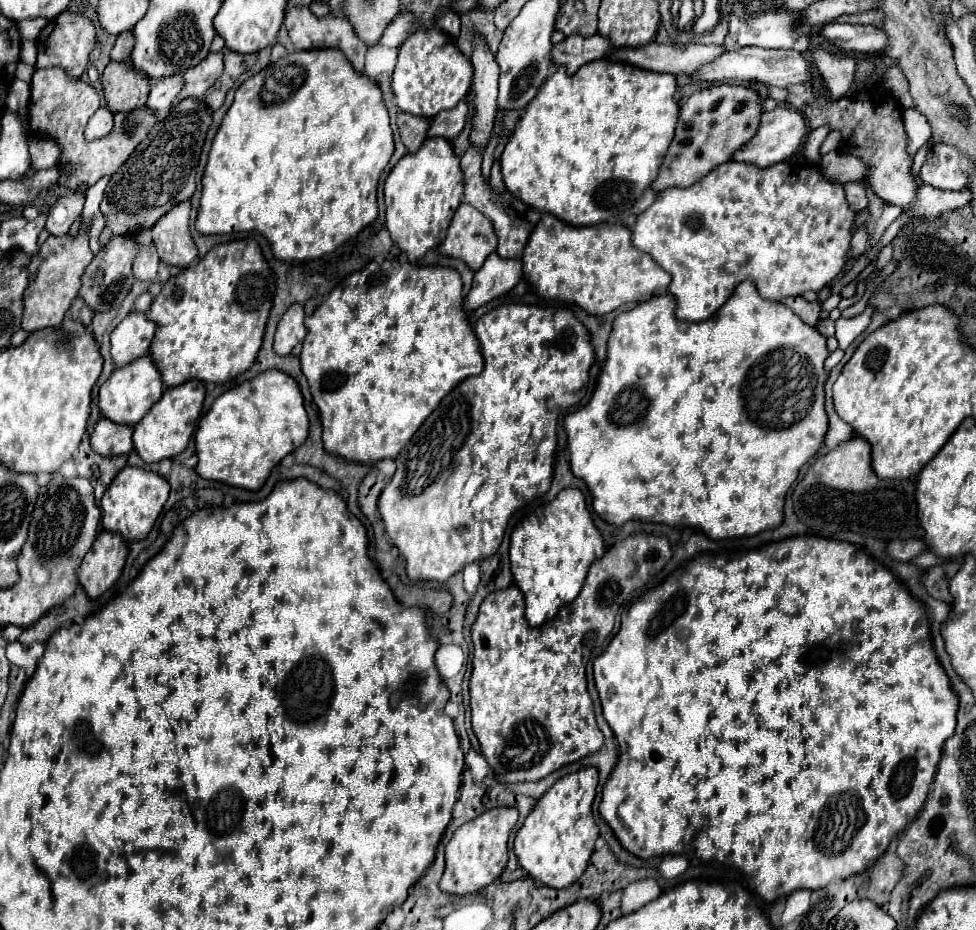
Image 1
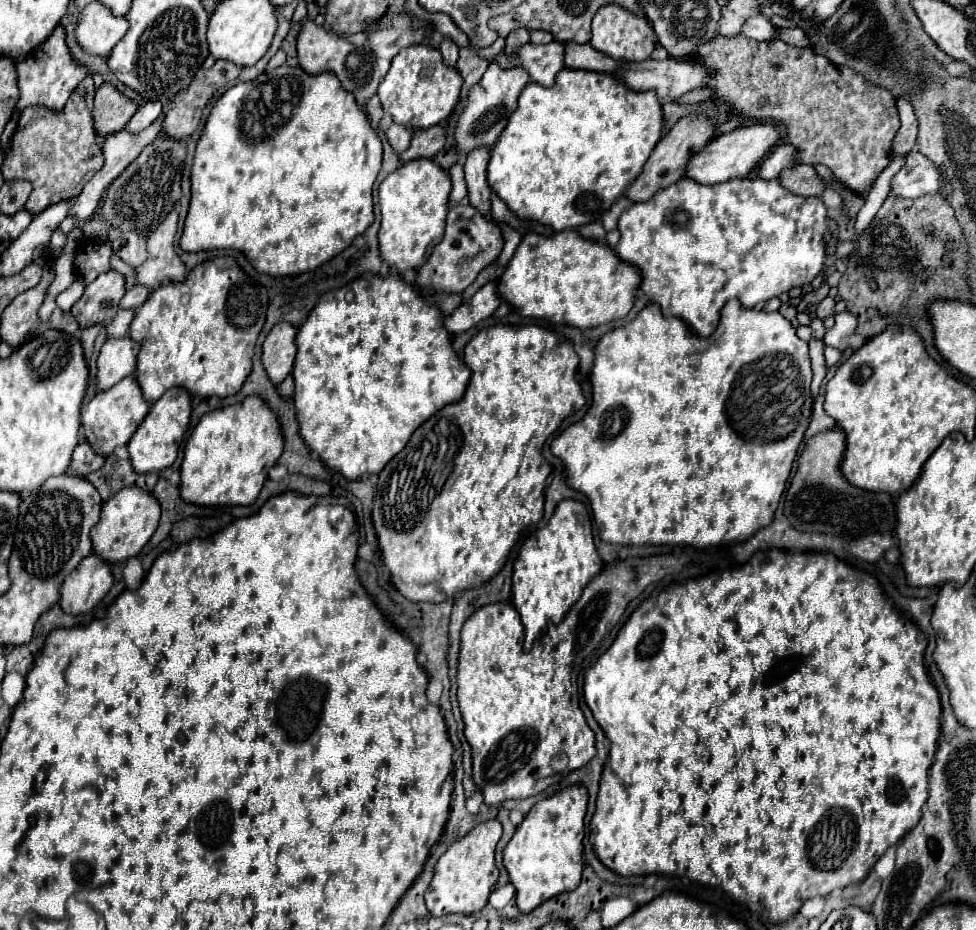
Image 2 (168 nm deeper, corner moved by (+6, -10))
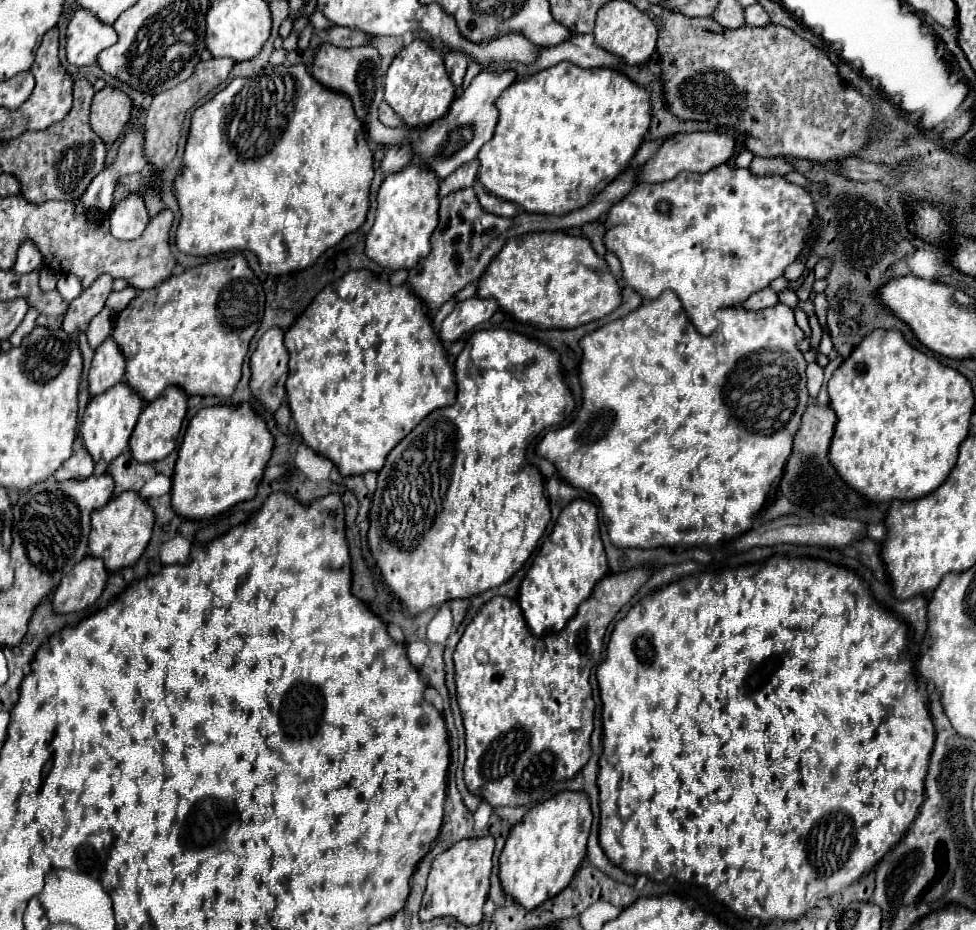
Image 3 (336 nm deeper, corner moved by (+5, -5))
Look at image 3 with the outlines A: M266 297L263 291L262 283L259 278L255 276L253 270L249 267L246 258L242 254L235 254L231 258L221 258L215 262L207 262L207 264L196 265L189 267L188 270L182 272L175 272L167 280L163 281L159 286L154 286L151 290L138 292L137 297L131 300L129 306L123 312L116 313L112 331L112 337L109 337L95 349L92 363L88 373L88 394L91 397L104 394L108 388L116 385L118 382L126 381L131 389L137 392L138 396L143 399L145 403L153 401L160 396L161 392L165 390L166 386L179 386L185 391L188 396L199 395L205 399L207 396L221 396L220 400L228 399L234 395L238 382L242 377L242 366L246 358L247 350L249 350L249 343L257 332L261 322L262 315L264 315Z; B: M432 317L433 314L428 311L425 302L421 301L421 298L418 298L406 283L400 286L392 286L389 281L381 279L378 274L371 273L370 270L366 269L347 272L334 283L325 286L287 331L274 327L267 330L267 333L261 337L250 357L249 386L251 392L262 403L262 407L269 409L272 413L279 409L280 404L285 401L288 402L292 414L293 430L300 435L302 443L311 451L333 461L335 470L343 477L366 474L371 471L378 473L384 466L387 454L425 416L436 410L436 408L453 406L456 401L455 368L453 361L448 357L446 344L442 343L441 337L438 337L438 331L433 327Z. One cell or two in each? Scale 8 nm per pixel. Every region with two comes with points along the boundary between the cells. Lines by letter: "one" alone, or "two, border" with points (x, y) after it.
A: two, border (112, 336), (124, 355), (124, 380)
B: two, border (284, 331), (283, 343), (288, 351), (289, 358), (285, 381), (286, 400)

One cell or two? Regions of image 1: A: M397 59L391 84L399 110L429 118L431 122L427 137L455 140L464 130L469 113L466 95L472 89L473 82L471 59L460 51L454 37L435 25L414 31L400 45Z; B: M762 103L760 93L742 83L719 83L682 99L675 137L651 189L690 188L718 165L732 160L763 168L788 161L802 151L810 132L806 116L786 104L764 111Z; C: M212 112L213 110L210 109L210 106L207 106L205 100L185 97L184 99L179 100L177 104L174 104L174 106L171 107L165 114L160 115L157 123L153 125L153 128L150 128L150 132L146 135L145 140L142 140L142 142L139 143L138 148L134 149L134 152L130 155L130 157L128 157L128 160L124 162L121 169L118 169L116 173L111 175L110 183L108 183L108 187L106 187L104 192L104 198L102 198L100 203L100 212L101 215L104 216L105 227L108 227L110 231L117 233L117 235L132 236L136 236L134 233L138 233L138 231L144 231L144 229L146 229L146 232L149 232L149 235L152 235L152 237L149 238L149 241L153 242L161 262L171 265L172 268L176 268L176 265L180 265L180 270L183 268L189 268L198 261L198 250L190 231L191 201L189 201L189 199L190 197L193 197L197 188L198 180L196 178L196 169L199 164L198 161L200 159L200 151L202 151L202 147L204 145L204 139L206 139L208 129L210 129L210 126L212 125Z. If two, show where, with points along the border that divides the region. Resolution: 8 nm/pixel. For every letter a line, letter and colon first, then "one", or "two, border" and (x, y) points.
A: two, border (465, 98), (462, 98), (452, 108), (444, 109), (430, 119)
B: two, border (765, 111), (760, 117), (759, 127), (752, 138), (733, 155), (733, 159)
C: two, border (188, 200), (186, 199), (176, 204), (149, 232)

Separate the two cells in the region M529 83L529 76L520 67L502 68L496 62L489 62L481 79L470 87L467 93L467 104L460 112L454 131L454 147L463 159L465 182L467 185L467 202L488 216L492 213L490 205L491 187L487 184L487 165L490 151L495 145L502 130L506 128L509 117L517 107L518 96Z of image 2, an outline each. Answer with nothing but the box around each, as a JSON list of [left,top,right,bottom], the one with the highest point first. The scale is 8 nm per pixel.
[[454,62,529,159],[463,148,492,216]]

